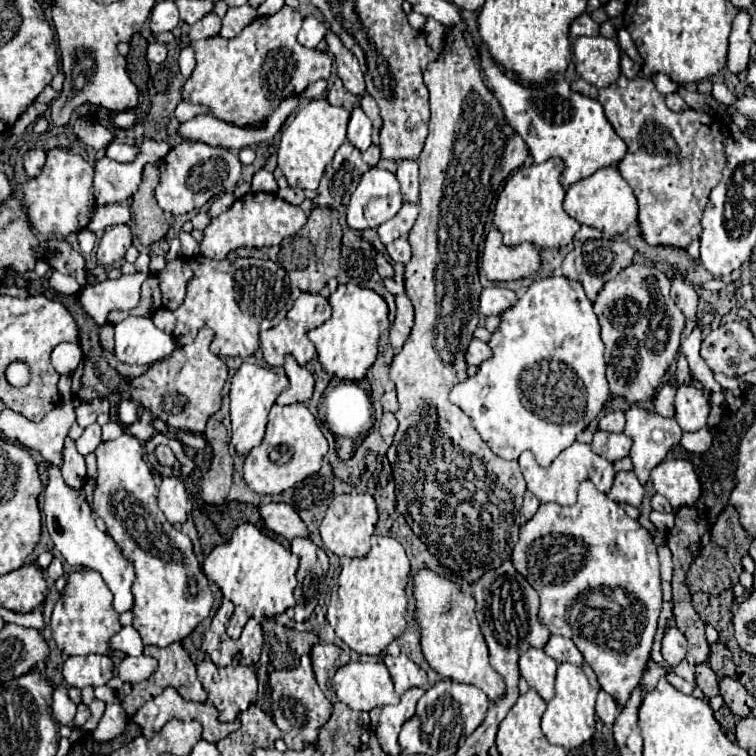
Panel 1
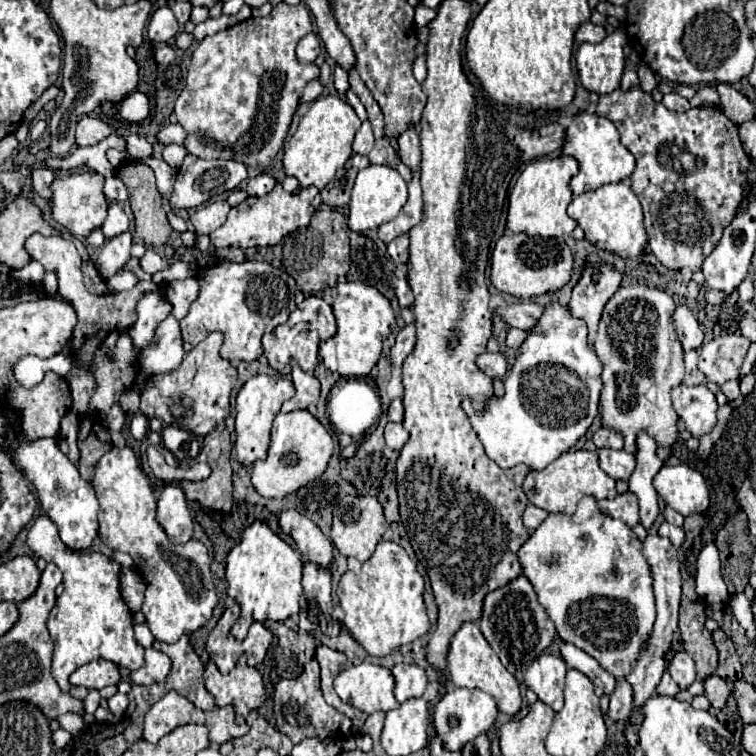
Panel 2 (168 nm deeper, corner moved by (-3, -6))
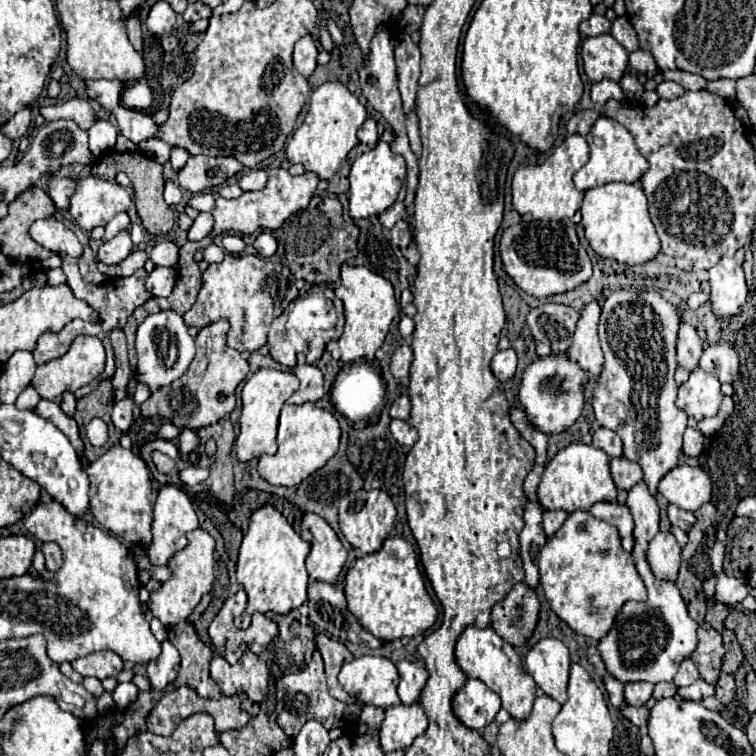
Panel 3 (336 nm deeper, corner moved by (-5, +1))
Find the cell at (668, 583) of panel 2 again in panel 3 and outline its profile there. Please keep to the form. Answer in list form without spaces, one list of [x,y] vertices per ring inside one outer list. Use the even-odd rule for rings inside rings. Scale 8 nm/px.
[[[659,532],[649,542],[649,550],[647,550],[647,560],[653,574],[663,580],[677,580],[679,554],[681,548],[677,546],[675,536],[671,532]]]

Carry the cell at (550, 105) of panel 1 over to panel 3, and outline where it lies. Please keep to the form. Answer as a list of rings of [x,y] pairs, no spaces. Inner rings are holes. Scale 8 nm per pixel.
[[[601,116],[591,128],[591,132],[587,136],[587,144],[589,144],[589,150],[591,150],[589,162],[581,170],[577,170],[575,176],[573,176],[573,182],[575,182],[577,190],[581,190],[581,192],[597,188],[597,186],[603,186],[603,184],[609,184],[609,182],[633,184],[649,168],[649,162],[639,154],[633,136],[613,118]]]

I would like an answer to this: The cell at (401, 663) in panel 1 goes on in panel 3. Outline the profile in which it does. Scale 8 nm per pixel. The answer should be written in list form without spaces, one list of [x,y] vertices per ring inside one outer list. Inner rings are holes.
[[[401,660],[397,664],[397,670],[399,670],[399,698],[405,706],[409,704],[415,704],[419,702],[419,696],[421,696],[421,690],[425,688],[427,684],[427,670],[421,666],[421,664],[415,664],[415,662],[409,662],[409,660]]]

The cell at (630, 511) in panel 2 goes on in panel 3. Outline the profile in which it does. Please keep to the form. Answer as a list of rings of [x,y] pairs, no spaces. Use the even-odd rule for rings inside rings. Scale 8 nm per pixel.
[[[597,502],[591,506],[589,514],[597,520],[603,520],[611,526],[615,526],[619,530],[619,536],[631,536],[633,532],[633,518],[629,516],[629,508],[627,506],[619,506],[615,502]]]

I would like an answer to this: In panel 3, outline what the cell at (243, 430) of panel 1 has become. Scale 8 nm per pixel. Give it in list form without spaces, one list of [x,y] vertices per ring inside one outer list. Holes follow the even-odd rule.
[[[261,368],[257,370],[243,386],[241,390],[241,400],[243,400],[243,410],[241,410],[241,432],[235,440],[235,454],[241,462],[249,462],[251,458],[259,458],[261,454],[275,454],[277,452],[277,424],[279,424],[279,412],[281,406],[287,402],[287,398],[297,392],[299,380],[293,376],[293,372],[281,372],[273,368]]]

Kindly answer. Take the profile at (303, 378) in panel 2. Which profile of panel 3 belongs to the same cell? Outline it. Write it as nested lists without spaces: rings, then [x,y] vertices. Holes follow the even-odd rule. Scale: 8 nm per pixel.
[[[297,354],[297,366],[293,366],[293,374],[301,380],[301,388],[287,400],[289,404],[305,404],[317,402],[323,398],[323,374],[317,366],[305,362],[305,354]]]

